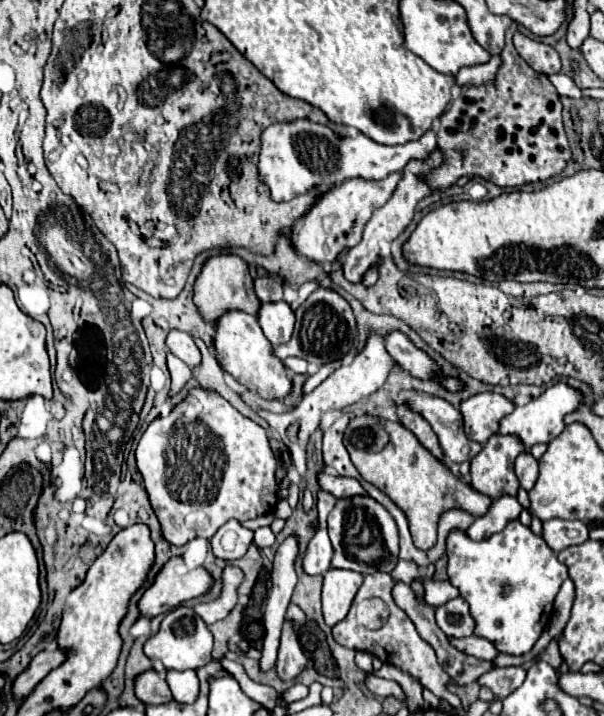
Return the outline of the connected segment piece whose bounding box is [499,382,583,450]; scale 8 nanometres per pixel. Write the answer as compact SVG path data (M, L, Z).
M557 382L551 388L547 388L541 396L533 398L529 404L517 406L509 416L505 416L501 420L499 432L501 434L515 434L515 436L519 436L523 440L523 444L527 446L527 450L531 446L535 446L535 444L541 444L541 442L547 444L547 442L551 442L555 436L559 436L563 432L563 428L565 428L565 424L563 424L565 414L577 410L581 404L583 404L583 394L577 388L571 388L565 382Z

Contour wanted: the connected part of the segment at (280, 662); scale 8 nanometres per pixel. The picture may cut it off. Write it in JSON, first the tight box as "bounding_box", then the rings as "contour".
{"bounding_box":[277,618,307,680],"contour":[[[286,618],[281,632],[281,646],[277,656],[277,672],[283,680],[293,680],[303,668],[307,657],[293,630],[293,620]]]}

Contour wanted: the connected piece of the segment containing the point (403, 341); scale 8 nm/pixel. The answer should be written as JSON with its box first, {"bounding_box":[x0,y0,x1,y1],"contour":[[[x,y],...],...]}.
{"bounding_box":[385,332,435,376],"contour":[[[391,332],[385,336],[385,348],[393,356],[397,364],[401,364],[405,370],[409,370],[411,376],[431,376],[435,372],[435,362],[413,346],[413,342],[403,332]]]}

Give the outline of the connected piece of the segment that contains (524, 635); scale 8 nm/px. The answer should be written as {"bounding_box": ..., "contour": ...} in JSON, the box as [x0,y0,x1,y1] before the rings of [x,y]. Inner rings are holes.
{"bounding_box":[447,520,567,656],"contour":[[[511,520],[503,532],[493,534],[489,540],[473,542],[465,532],[451,532],[447,538],[447,574],[449,582],[459,588],[461,596],[469,602],[471,614],[477,622],[475,636],[495,644],[497,652],[523,656],[531,652],[541,632],[553,616],[553,600],[559,592],[559,586],[567,578],[567,566],[557,560],[557,554],[545,544],[545,540],[531,532],[529,526],[523,526],[519,520]]]}

